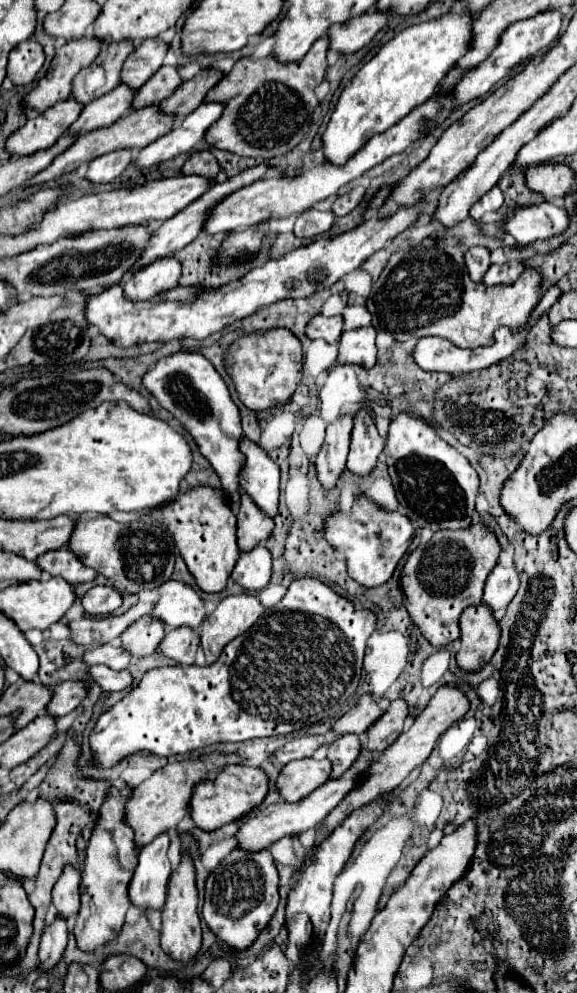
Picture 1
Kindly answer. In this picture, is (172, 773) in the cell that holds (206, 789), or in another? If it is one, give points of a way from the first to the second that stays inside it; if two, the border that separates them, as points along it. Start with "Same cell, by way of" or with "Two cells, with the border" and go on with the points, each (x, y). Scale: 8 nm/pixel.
Two cells, with the border (188, 816), (189, 800), (191, 799), (193, 788), (201, 780), (216, 778), (219, 772), (223, 771), (224, 767), (242, 763)

